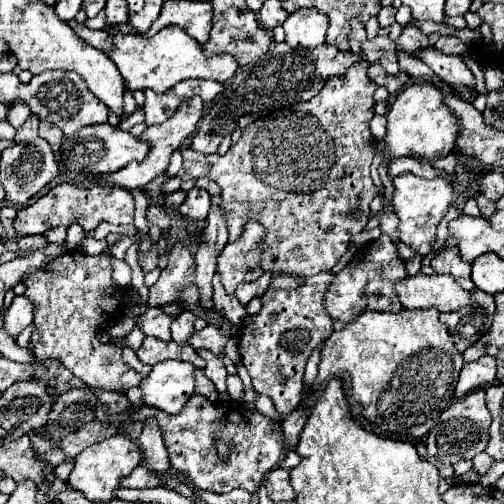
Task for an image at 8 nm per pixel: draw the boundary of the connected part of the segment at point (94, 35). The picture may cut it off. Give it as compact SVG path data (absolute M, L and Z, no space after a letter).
M73 19L73 21L69 21L69 25L71 25L71 27L75 29L75 33L77 33L83 41L87 41L89 45L93 45L93 47L97 47L97 49L105 51L105 53L109 53L109 51L113 49L111 37L109 37L105 31L91 31L91 29L87 29L83 23L81 23L81 25L77 25L77 23L75 23L75 19Z

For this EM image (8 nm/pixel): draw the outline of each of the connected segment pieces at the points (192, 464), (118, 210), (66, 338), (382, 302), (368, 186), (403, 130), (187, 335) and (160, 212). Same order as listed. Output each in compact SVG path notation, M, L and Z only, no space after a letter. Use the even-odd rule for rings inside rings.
M193 395L179 415L167 415L165 411L145 405L135 409L131 415L113 415L109 423L125 425L131 419L149 419L151 415L159 419L165 431L165 445L169 451L171 467L189 477L197 489L229 493L241 488L253 494L259 489L263 477L273 469L273 465L279 465L279 461L283 461L287 455L281 423L261 413L249 411L239 401L209 403L201 395ZM217 439L221 439L229 448L227 461L217 457Z
M61 183L53 187L47 195L39 197L33 205L19 209L15 217L15 229L17 235L37 235L45 233L51 227L71 223L79 223L83 229L95 229L97 223L109 221L115 225L121 223L133 223L133 211L135 211L135 199L129 189L113 187L113 185L93 185L93 187L81 187L75 183Z
M67 251L25 279L25 295L35 303L33 323L41 327L41 341L33 351L35 361L61 361L91 389L127 391L129 387L141 385L143 377L123 361L121 347L99 339L99 333L107 331L125 313L131 297L131 287L117 287L113 281L111 261L109 251L95 257Z
M381 235L379 239L365 243L359 249L357 259L353 259L343 271L335 275L333 283L325 293L325 307L333 319L341 319L345 323L355 321L361 309L399 313L403 305L399 303L395 285L405 277L407 277L407 267L405 267L405 261L399 257L395 243L391 241L389 235Z
M359 61L343 77L325 81L325 87L311 101L291 105L289 109L277 109L269 117L257 119L225 155L205 155L191 147L181 151L181 181L207 177L221 187L222 205L225 205L229 221L229 241L239 237L247 219L257 219L267 227L265 245L271 247L271 251L265 251L261 257L261 267L265 271L307 277L331 269L347 251L351 239L363 231L371 215L369 203L377 195L377 187L369 175L375 145L367 123L373 117L373 91L377 85L367 77L367 67L367 61Z
M413 83L407 85L391 103L387 117L387 133L383 137L383 161L395 161L401 157L413 157L421 163L431 159L447 157L457 139L459 123L453 113L443 103L443 91L431 83Z
M183 311L177 321L173 321L171 325L171 333L173 333L173 341L177 343L187 343L191 339L191 335L195 333L193 329L193 321L195 321L195 313L193 311Z
M151 205L151 207L147 209L147 219L149 219L151 223L155 223L157 227L161 227L163 231L171 227L171 219L169 219L167 211L165 211L163 207L157 207L157 205Z

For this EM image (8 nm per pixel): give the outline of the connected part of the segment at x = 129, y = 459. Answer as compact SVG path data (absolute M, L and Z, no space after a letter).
M125 435L109 437L97 445L91 445L89 449L81 451L75 457L75 467L67 479L67 483L81 491L89 501L111 501L115 499L117 489L121 487L121 479L127 477L137 465L141 463L141 449L137 443L127 439Z

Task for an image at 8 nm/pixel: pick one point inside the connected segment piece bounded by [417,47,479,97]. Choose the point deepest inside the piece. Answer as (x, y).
(452, 69)

